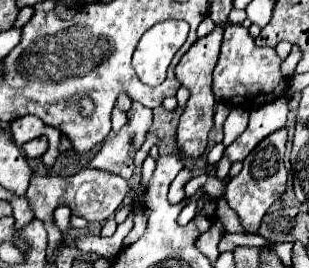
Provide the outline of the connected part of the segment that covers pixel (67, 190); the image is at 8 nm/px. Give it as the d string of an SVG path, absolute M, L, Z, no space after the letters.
M34 168L28 190L26 190L24 196L28 198L28 204L34 212L34 218L38 218L46 224L48 252L50 252L50 248L54 248L62 240L62 236L54 230L54 224L52 224L52 212L58 206L62 206L62 204L70 206L76 216L88 218L88 222L104 222L108 216L112 216L118 210L124 196L128 194L128 190L130 190L130 186L122 176L110 174L106 170L82 168L78 174L72 174L72 176L48 176L42 170Z

